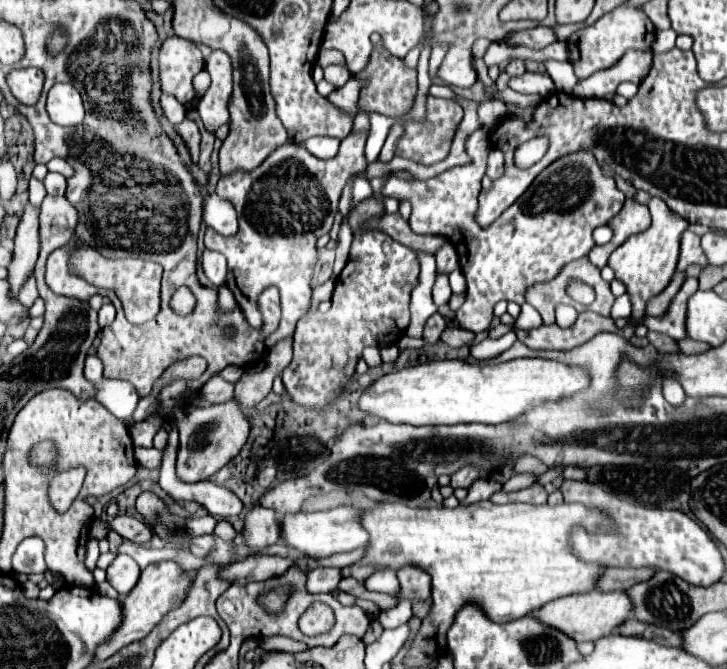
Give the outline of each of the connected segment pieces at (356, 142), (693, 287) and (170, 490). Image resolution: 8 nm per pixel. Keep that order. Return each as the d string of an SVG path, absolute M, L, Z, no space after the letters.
M351 132L342 140L340 152L332 160L320 160L312 156L304 146L286 142L276 152L272 152L256 170L234 172L218 180L216 194L236 208L240 230L230 238L224 238L214 230L206 230L204 244L208 250L216 250L226 256L226 286L236 296L236 302L252 328L256 296L268 286L276 286L280 290L282 320L278 330L264 340L268 348L292 336L296 322L310 308L310 282L314 276L314 266L318 262L316 242L322 234L330 232L334 216L338 212L338 198L348 178L362 174L368 168L364 156L366 136L366 132Z
M686 278L686 282L682 284L680 292L676 294L674 302L670 304L668 312L662 318L654 318L654 316L646 316L642 320L642 324L648 330L654 332L664 332L668 336L672 336L674 340L684 340L686 336L686 312L688 312L688 300L690 296L698 290L698 280L696 278Z
M165 422L164 427L168 432L168 446L160 468L160 488L172 496L176 502L188 502L196 500L202 504L212 516L230 518L238 516L243 510L241 500L234 492L228 492L228 488L220 488L218 484L212 484L212 480L196 483L185 483L176 480L176 450L179 447L179 433L177 427Z

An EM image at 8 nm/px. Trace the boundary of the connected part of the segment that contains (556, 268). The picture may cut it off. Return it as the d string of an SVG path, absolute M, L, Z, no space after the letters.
M480 128L474 130L466 138L466 148L478 150L478 158L472 164L454 166L424 182L388 178L382 196L412 200L412 230L418 234L442 234L456 248L460 268L466 276L466 302L456 312L456 320L460 328L480 334L490 328L496 302L510 300L524 304L524 294L530 286L556 278L568 262L588 256L594 248L592 230L608 224L620 212L626 196L616 188L612 178L600 172L592 152L580 150L544 168L530 184L528 192L524 192L524 196L520 196L520 200L516 200L516 204L492 226L482 230L474 222L474 210L470 212L468 208L478 206L480 182L490 152L488 136Z

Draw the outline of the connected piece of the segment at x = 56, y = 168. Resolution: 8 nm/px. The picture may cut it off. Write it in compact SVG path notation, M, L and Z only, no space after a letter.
M52 158L48 164L48 170L52 170L52 172L60 172L62 176L72 176L72 166L66 162L66 160L62 160L62 158Z

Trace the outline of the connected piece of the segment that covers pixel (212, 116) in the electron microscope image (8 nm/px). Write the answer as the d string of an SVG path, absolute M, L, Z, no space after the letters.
M212 50L206 60L206 70L212 76L212 86L198 104L198 114L208 132L230 122L228 104L232 98L232 62L226 52Z

